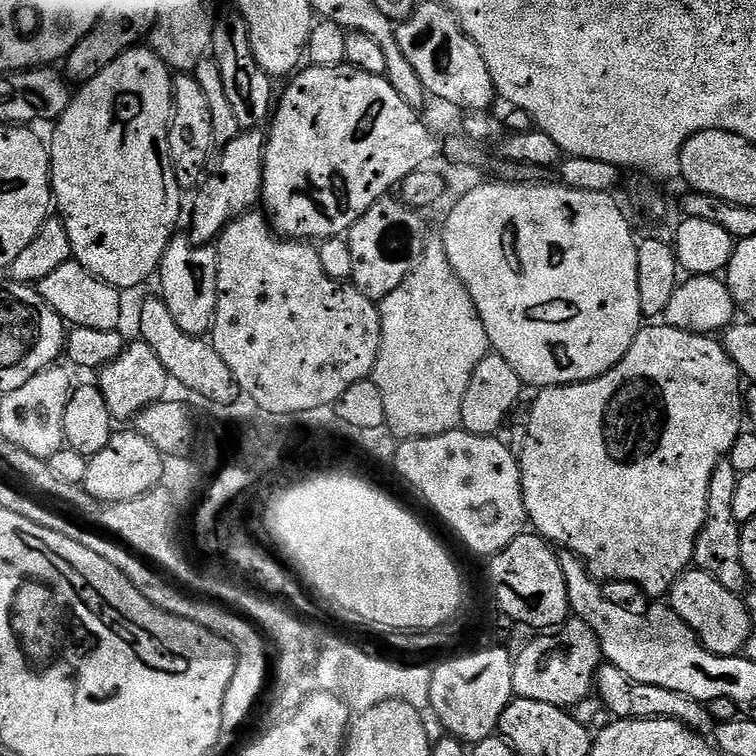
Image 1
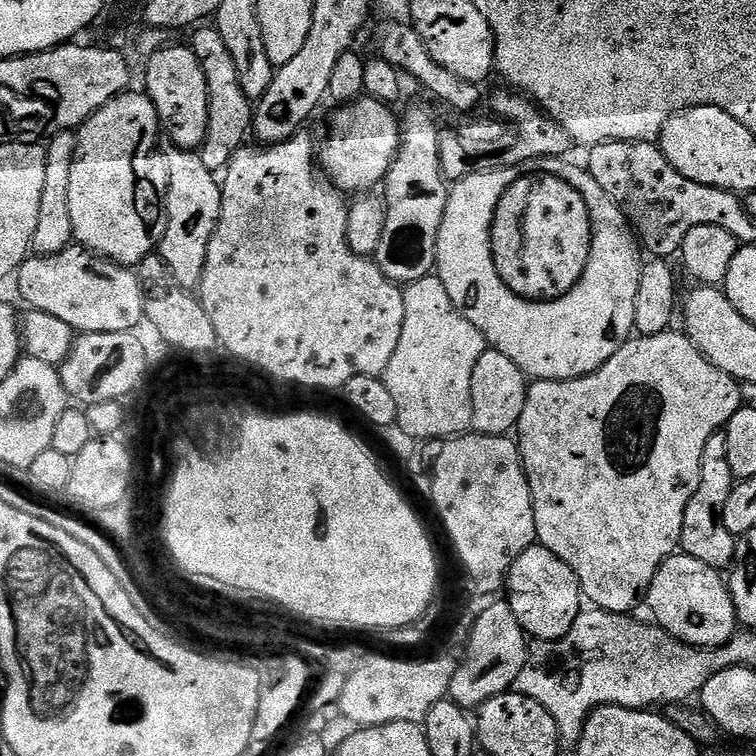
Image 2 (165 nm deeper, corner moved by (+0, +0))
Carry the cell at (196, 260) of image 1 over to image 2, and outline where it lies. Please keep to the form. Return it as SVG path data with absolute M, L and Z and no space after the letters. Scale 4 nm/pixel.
M172 150L167 153L168 162L168 221L160 240L158 254L170 266L174 278L182 287L192 290L202 278L206 266L206 250L210 238L218 226L220 217L221 181L217 173L206 170L202 158L192 150Z

